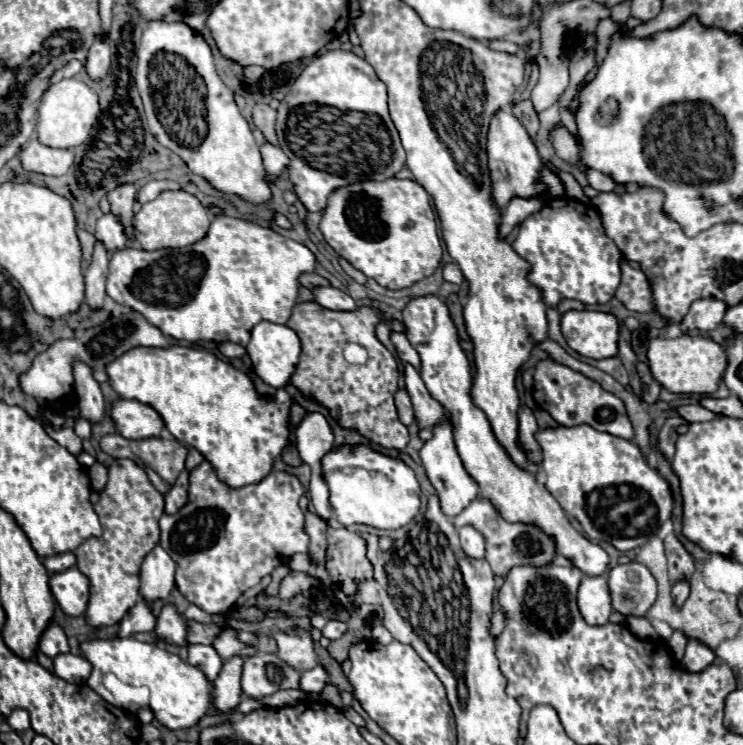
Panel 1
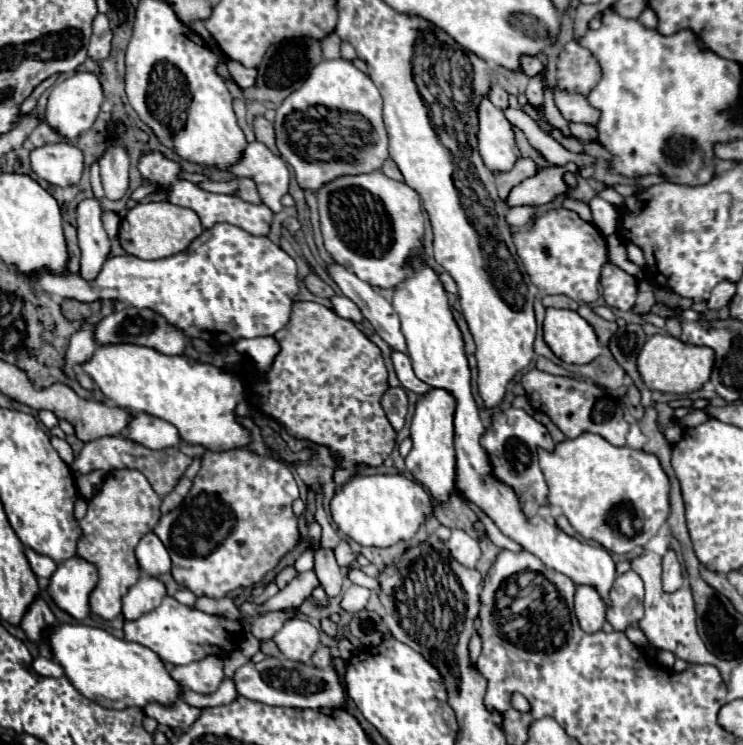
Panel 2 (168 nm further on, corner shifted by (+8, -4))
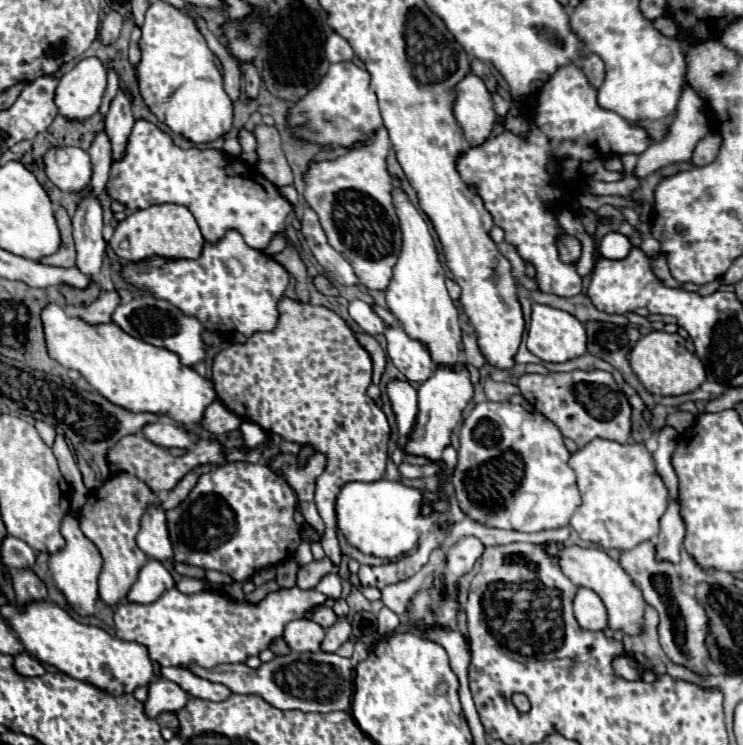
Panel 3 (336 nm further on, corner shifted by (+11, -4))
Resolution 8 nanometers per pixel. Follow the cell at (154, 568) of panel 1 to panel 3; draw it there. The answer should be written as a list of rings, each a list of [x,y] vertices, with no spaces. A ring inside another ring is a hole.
[[[153,507],[145,511],[141,519],[141,531],[137,533],[135,541],[137,541],[137,547],[149,559],[157,559],[157,561],[173,559],[173,549],[171,549],[171,541],[167,535],[163,509]]]

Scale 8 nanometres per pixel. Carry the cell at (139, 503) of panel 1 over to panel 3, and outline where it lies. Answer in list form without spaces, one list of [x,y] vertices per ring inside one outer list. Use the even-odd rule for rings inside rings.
[[[115,473],[105,485],[89,493],[85,507],[79,513],[79,527],[83,535],[99,549],[103,557],[103,569],[99,575],[99,599],[105,605],[117,605],[137,579],[139,569],[145,565],[147,557],[137,549],[135,535],[139,531],[141,515],[147,507],[157,507],[159,497],[135,475]]]

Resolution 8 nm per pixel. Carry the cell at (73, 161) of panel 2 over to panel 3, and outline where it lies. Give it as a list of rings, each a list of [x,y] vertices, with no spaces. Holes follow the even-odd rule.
[[[53,147],[45,153],[45,173],[61,191],[83,191],[89,185],[89,153],[77,147]]]

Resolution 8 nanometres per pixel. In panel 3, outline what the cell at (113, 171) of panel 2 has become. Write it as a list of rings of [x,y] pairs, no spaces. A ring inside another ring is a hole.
[[[119,89],[117,97],[111,103],[111,109],[105,117],[105,133],[111,141],[111,159],[121,161],[127,151],[127,141],[133,129],[133,115],[127,95]]]

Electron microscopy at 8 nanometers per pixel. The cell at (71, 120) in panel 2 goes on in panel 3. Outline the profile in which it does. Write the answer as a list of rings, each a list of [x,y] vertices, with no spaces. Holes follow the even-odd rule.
[[[95,57],[81,59],[69,69],[55,89],[55,105],[59,115],[69,121],[85,121],[97,113],[107,85],[107,71]]]

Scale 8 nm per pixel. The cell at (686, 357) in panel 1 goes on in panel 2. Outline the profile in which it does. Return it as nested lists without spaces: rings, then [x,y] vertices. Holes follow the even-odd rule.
[[[658,333],[648,337],[642,351],[638,353],[638,373],[646,383],[646,387],[652,391],[674,393],[674,395],[686,395],[700,389],[710,379],[712,365],[714,365],[712,349],[686,345],[668,333],[664,335]]]

